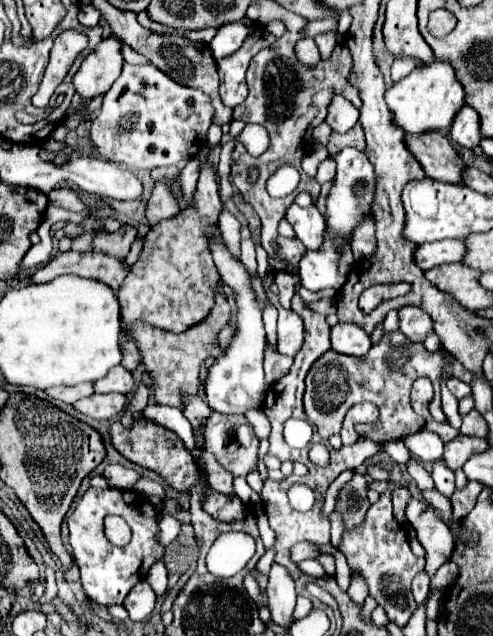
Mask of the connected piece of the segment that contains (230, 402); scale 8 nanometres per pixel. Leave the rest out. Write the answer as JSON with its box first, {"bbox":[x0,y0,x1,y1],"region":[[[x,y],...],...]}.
{"bbox":[206,244,268,414],"region":[[[214,244],[212,246],[214,262],[218,266],[218,272],[222,276],[222,284],[228,284],[236,292],[238,300],[238,328],[232,338],[232,344],[226,348],[226,354],[216,360],[216,364],[208,372],[206,380],[206,396],[208,396],[208,406],[216,412],[222,414],[244,414],[252,408],[260,408],[268,390],[268,384],[264,380],[264,370],[262,370],[262,356],[264,356],[264,346],[266,346],[266,332],[262,324],[262,304],[256,300],[256,294],[250,284],[250,272],[244,268],[242,262],[232,258],[226,246]]]}

